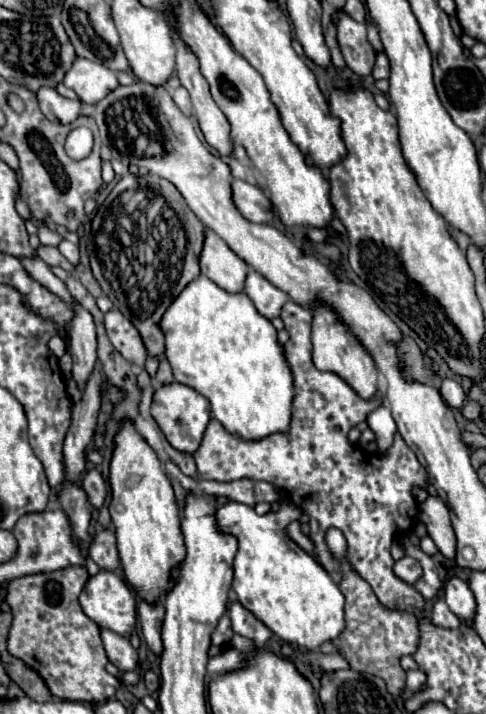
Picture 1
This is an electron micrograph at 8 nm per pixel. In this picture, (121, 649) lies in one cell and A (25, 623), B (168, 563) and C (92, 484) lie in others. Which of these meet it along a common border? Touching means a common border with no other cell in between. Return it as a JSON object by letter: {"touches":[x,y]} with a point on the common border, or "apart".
{"A":{"touches":[103,645]},"B":"apart","C":"apart"}

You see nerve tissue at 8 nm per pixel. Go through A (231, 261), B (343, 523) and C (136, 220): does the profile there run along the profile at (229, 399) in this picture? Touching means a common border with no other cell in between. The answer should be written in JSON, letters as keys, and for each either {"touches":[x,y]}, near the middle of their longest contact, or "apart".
{"A":{"touches":[219,285]},"B":{"touches":[290,409]},"C":{"touches":[167,308]}}

